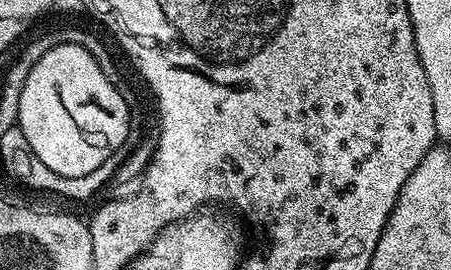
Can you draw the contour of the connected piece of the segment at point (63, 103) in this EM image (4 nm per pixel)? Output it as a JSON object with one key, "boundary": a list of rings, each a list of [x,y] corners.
{"boundary":[[[80,44],[57,45],[50,49],[29,71],[21,90],[18,127],[29,138],[33,154],[57,174],[65,178],[80,178],[97,170],[132,135],[132,109],[127,106],[125,98],[109,82],[94,57]]]}

